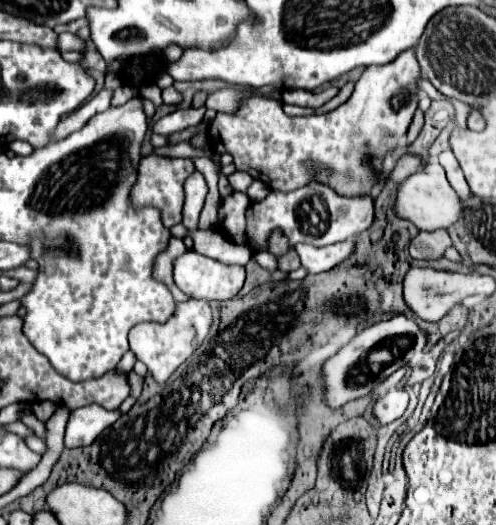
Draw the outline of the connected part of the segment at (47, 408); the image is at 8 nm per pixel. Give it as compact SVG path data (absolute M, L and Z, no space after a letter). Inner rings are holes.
M43 401L43 402L37 402L35 406L33 406L33 410L35 410L35 414L45 422L45 420L49 420L49 416L55 412L55 404L51 401Z

